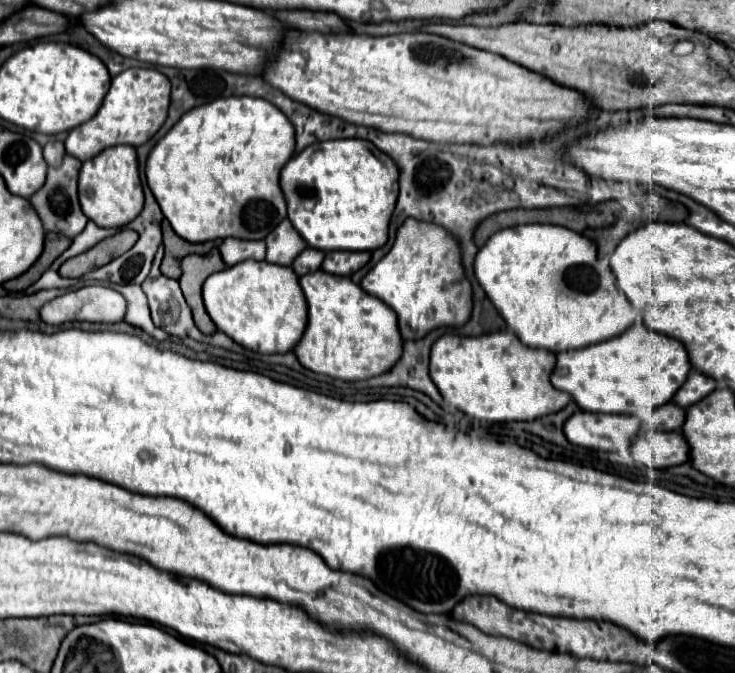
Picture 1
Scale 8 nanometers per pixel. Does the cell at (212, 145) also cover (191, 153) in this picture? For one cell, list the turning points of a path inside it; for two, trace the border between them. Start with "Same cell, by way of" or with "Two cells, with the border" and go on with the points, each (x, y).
Same cell, by way of (201, 162)

